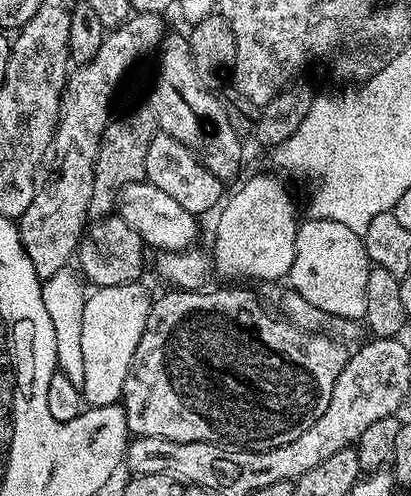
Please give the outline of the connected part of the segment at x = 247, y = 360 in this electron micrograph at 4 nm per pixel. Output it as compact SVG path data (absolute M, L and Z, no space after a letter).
M232 285L229 291L208 291L209 289L197 289L194 291L181 291L179 289L168 289L168 292L159 300L153 302L150 313L146 317L146 329L142 329L142 341L138 341L138 349L134 349L134 357L130 361L130 373L126 373L126 385L122 396L122 404L126 413L126 425L129 432L136 437L162 437L166 441L178 441L179 443L219 443L227 445L233 449L247 449L250 451L265 451L271 447L281 447L287 443L293 443L298 437L302 437L302 433L306 433L306 429L310 429L310 425L314 425L314 421L318 421L318 417L322 417L322 413L326 413L326 405L330 405L330 393L334 393L334 381L338 381L338 373L342 373L342 369L346 365L350 354L349 348L343 342L335 339L329 339L327 335L318 335L311 331L304 331L301 327L296 327L293 323L289 323L283 317L277 317L259 298L256 299L248 291L243 291L243 286Z

